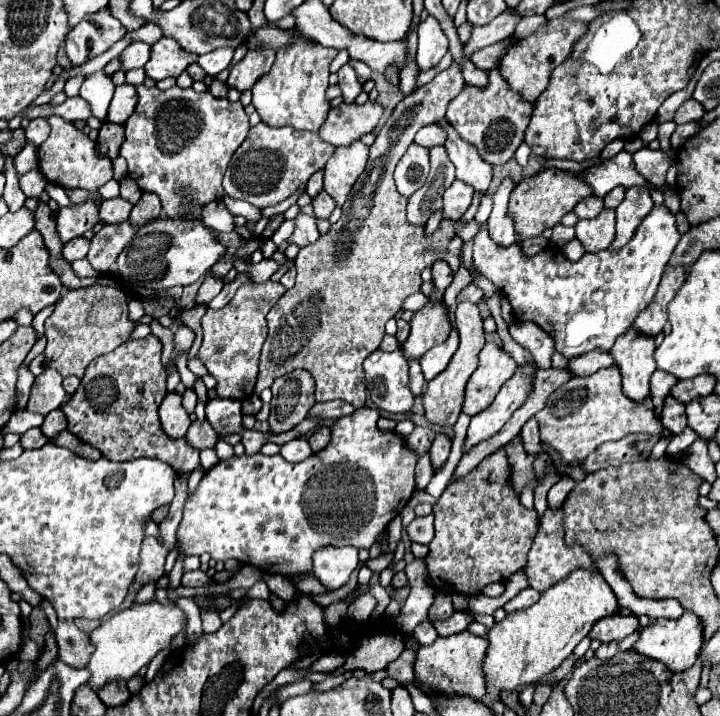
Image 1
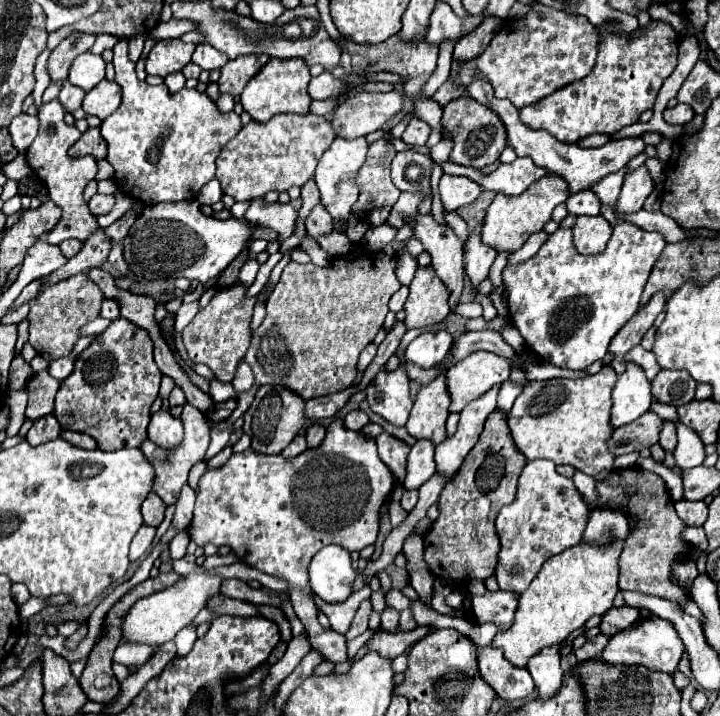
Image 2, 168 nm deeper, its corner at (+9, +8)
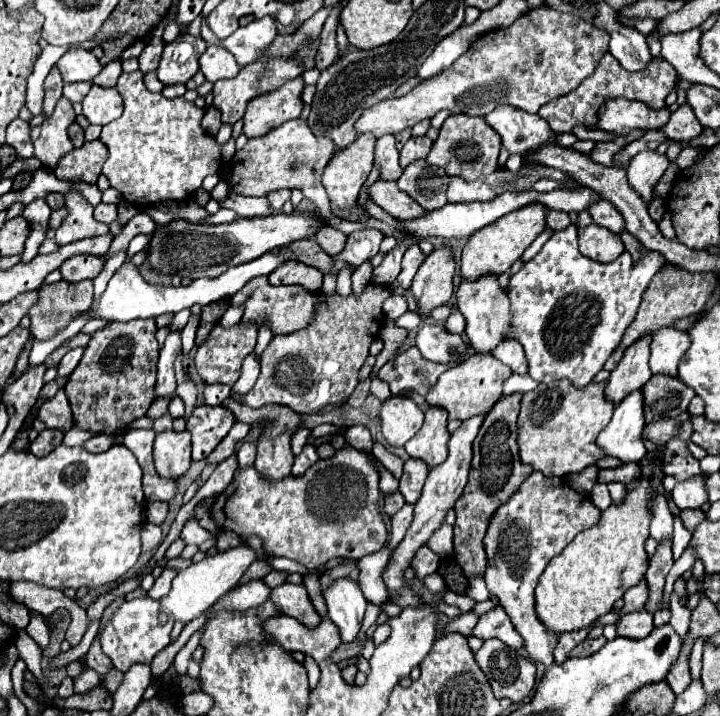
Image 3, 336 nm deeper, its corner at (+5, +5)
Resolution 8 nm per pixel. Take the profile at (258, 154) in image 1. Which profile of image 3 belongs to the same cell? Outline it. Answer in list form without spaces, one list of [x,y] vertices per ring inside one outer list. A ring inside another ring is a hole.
[[[291,119],[281,127],[275,127],[263,137],[249,139],[243,149],[239,149],[233,159],[227,163],[225,181],[231,191],[245,195],[245,197],[267,197],[269,191],[275,189],[299,189],[307,199],[311,199],[321,215],[323,221],[339,229],[346,235],[359,229],[366,229],[361,222],[344,221],[331,211],[329,197],[321,185],[321,175],[335,151],[335,145],[327,137],[315,137],[313,131],[307,127],[305,119]]]

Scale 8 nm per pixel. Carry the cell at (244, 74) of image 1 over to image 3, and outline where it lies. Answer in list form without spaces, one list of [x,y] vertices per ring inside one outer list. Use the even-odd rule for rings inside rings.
[[[273,57],[257,59],[255,63],[249,63],[247,67],[241,67],[241,71],[233,79],[223,79],[223,81],[217,81],[213,85],[213,93],[215,93],[213,105],[221,111],[221,115],[223,115],[221,121],[223,123],[235,123],[243,117],[245,107],[253,97],[257,97],[261,93],[267,93],[267,91],[273,91],[273,89],[281,87],[285,81],[289,81],[293,77],[299,77],[301,73],[303,73],[301,63],[295,63],[295,61],[289,61],[289,59],[273,59]]]

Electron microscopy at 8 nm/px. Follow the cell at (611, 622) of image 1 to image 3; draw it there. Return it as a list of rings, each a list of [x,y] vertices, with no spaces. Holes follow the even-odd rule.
[[[633,611],[619,619],[617,623],[617,635],[631,637],[631,639],[643,639],[653,629],[653,615],[649,611]]]

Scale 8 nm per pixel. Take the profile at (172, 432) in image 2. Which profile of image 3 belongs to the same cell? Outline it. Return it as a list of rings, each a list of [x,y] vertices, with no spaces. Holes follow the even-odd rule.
[[[173,429],[157,433],[153,445],[153,457],[155,457],[155,469],[161,477],[181,477],[191,465],[191,435],[187,435],[187,431],[177,433]]]

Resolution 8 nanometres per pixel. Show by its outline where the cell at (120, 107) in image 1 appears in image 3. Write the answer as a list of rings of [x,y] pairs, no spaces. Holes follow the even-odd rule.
[[[93,85],[83,99],[83,115],[93,125],[107,125],[119,119],[123,113],[123,99],[117,89],[105,89]]]

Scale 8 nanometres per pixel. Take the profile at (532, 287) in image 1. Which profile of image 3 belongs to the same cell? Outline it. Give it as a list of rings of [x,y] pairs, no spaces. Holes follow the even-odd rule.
[[[573,225],[563,231],[555,231],[553,237],[543,245],[543,249],[531,261],[527,261],[517,275],[511,277],[507,287],[513,315],[511,329],[513,337],[525,349],[529,375],[539,383],[569,379],[575,387],[585,387],[603,369],[603,363],[621,343],[625,329],[637,315],[643,291],[663,265],[663,255],[645,247],[641,247],[639,261],[633,261],[629,251],[623,251],[623,255],[619,255],[619,259],[615,259],[613,263],[597,263],[581,255],[577,247],[577,229],[573,229]]]

